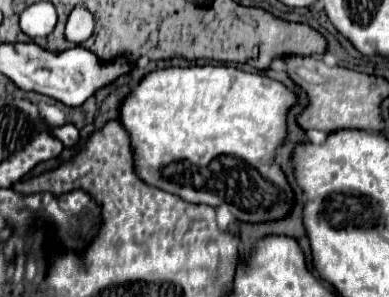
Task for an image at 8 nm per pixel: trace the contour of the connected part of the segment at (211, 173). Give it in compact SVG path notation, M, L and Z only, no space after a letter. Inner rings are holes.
M205 64L205 66L187 66L187 68L159 68L153 70L149 74L145 74L139 84L123 98L123 104L119 106L119 122L125 128L125 132L129 134L129 146L131 146L131 154L133 154L133 164L135 164L135 172L137 176L149 184L155 186L163 192L181 196L187 202L193 204L209 204L209 206L219 206L219 204L227 204L233 212L235 218L239 218L241 222L265 222L265 220L275 220L275 218L283 218L293 202L293 192L285 180L285 174L279 168L279 162L285 158L285 152L277 150L277 144L285 138L285 114L289 110L289 106L295 104L295 94L289 92L281 82L271 80L265 74L253 74L253 72L243 72L237 70L235 66L226 64Z

